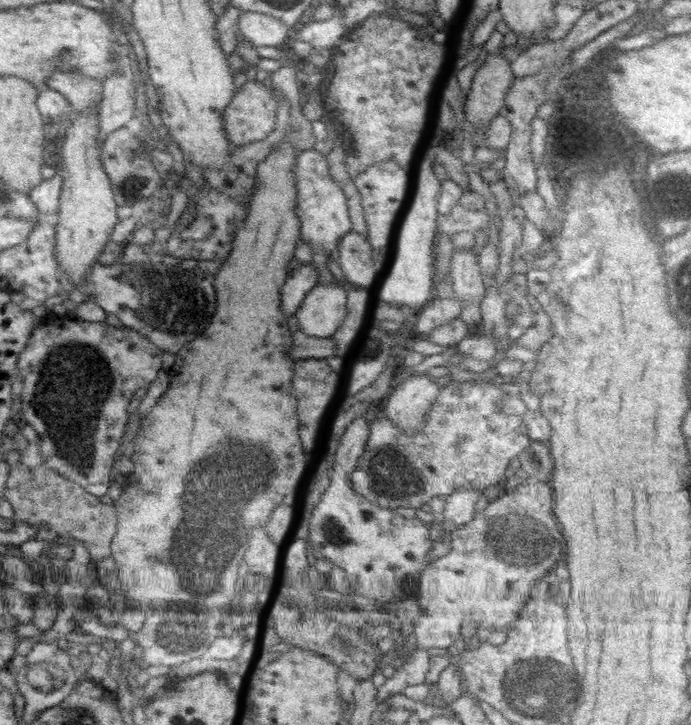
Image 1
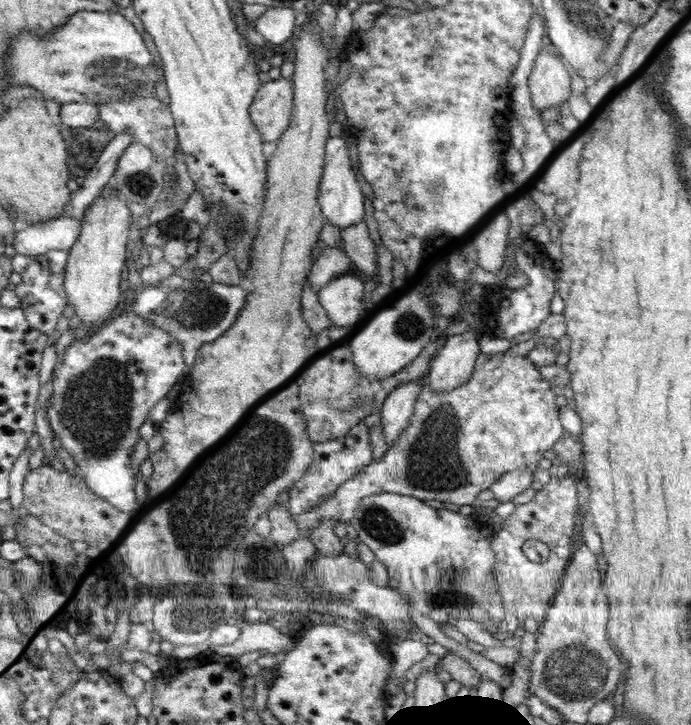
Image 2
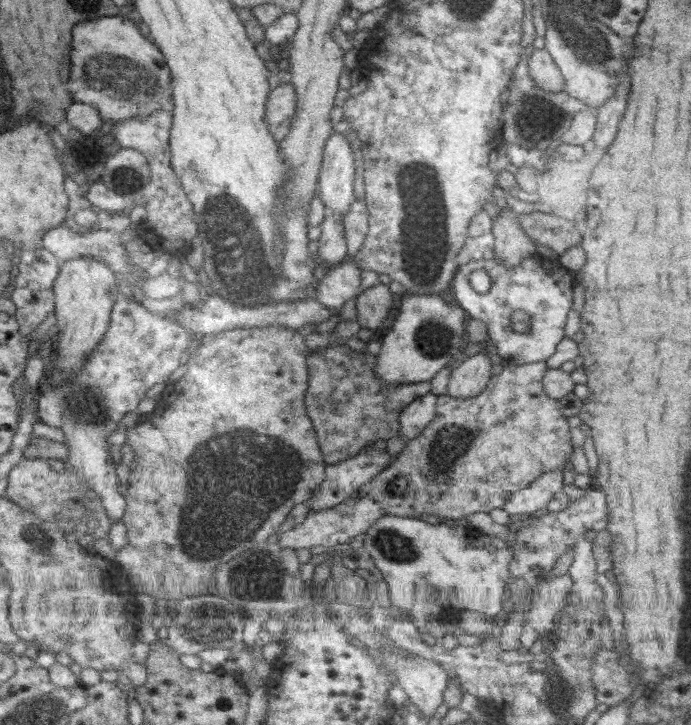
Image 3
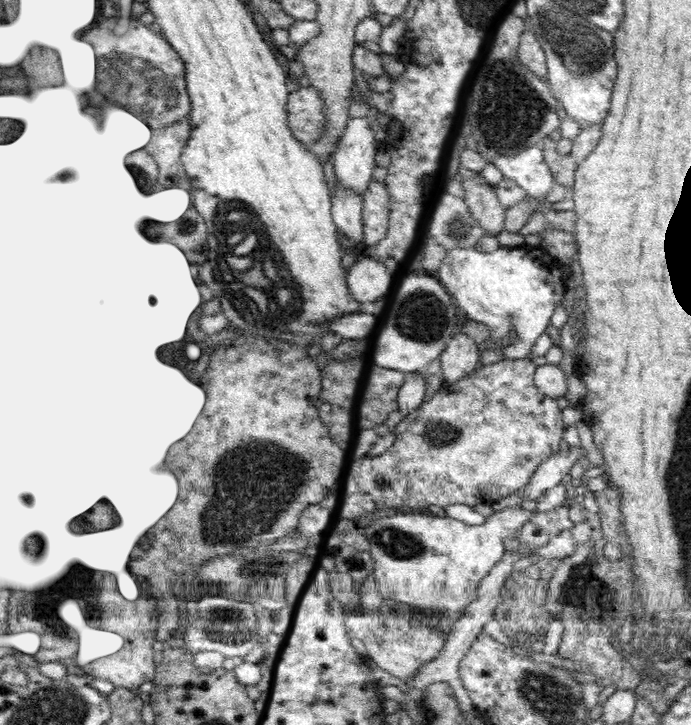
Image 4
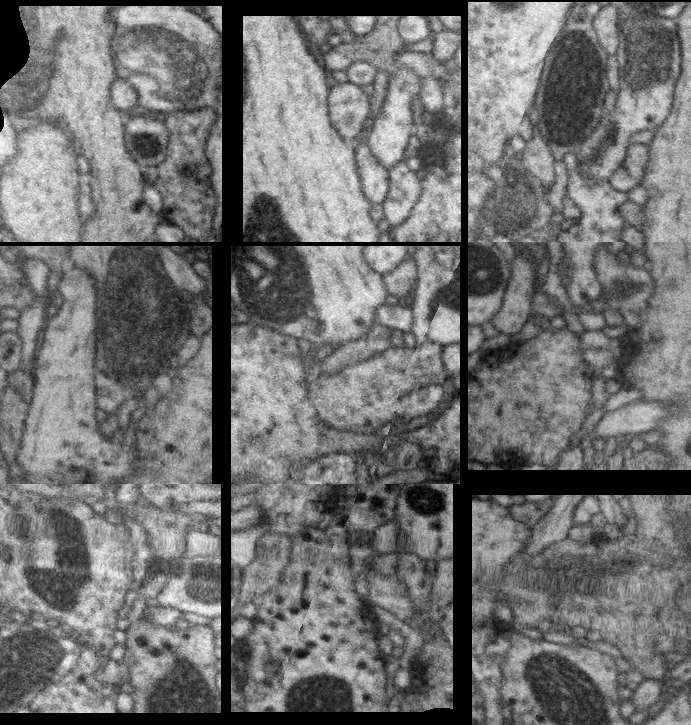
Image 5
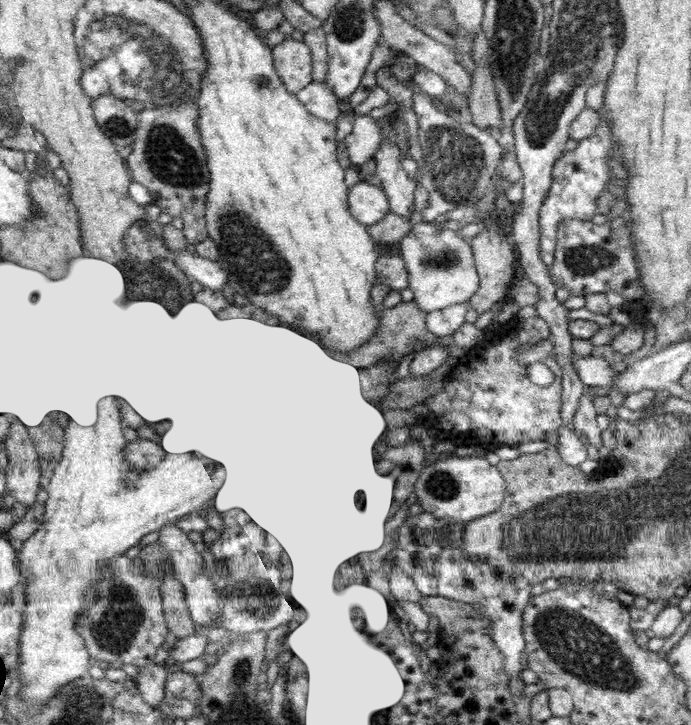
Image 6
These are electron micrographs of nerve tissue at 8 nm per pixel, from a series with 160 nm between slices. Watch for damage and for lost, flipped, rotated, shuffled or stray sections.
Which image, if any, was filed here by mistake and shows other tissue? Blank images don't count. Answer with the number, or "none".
none

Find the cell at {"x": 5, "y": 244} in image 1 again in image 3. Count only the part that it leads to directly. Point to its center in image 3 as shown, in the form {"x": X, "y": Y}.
{"x": 104, "y": 246}

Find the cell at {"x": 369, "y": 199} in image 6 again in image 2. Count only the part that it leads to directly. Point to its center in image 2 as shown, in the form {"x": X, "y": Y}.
{"x": 341, "y": 300}

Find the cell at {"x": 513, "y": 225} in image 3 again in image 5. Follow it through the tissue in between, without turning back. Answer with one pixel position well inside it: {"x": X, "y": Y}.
{"x": 536, "y": 156}

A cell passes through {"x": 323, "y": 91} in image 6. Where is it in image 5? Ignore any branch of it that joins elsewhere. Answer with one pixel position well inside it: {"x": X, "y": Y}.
{"x": 375, "y": 181}

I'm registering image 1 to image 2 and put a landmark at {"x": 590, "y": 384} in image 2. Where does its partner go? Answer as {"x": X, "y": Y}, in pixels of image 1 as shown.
{"x": 564, "y": 400}

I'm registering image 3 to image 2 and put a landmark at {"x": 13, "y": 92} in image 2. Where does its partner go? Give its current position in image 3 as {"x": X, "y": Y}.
{"x": 10, "y": 94}

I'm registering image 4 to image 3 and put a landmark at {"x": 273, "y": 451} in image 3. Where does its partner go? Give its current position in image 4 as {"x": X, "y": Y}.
{"x": 286, "y": 456}

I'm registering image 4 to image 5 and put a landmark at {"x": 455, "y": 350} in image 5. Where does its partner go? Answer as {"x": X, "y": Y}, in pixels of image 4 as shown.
{"x": 416, "y": 371}

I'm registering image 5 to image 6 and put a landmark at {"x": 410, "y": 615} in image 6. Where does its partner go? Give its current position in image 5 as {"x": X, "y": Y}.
{"x": 385, "y": 618}

